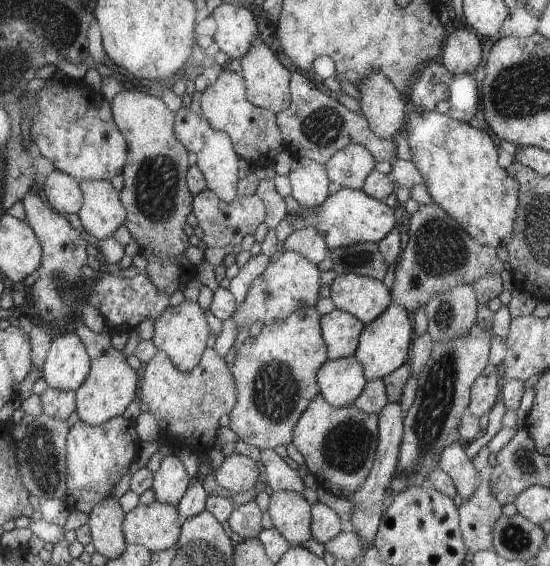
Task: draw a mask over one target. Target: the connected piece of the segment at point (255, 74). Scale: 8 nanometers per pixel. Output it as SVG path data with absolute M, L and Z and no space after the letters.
M259 42L240 58L241 75L246 79L246 97L256 107L276 115L289 108L289 70L275 58L271 48Z

